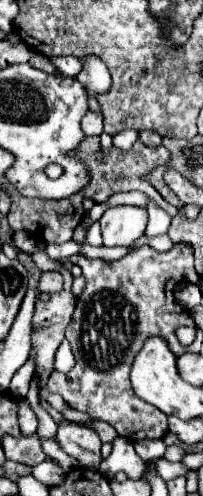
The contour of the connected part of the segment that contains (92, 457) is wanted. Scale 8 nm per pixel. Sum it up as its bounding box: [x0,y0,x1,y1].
[57,422,103,470]

